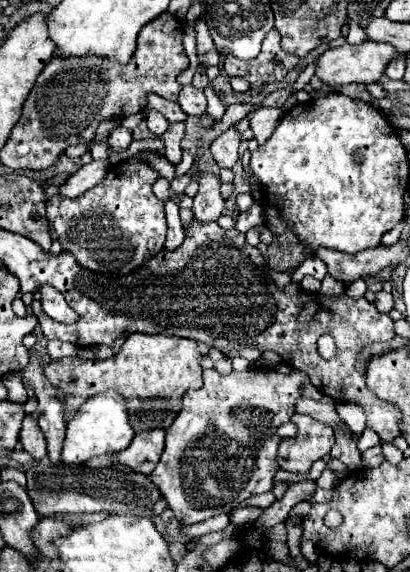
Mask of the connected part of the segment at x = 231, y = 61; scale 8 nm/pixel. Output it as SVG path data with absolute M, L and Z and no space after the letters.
M271 30L265 40L263 48L257 58L253 60L239 60L235 56L225 56L225 72L231 78L243 78L251 84L251 88L261 88L269 82L279 82L285 78L289 70L293 70L299 62L297 56L283 52L279 44L281 36L277 30Z

